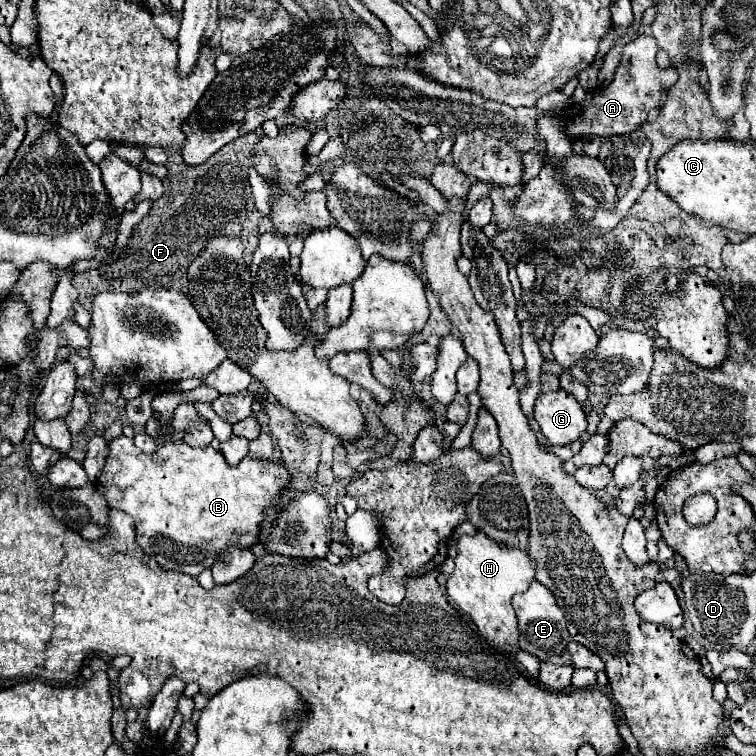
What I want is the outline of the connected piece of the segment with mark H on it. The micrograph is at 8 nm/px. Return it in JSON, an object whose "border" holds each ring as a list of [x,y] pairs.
{"border":[[[477,530],[475,536],[461,536],[457,540],[455,570],[447,580],[447,594],[459,608],[463,608],[471,616],[471,620],[487,640],[515,656],[515,652],[519,650],[519,632],[511,598],[517,592],[525,592],[533,578],[535,560],[531,560],[529,552],[515,546],[507,548],[505,544],[497,544],[489,536],[483,536],[481,530]]]}

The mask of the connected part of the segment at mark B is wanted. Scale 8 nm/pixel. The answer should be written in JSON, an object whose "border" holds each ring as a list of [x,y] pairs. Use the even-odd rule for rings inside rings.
{"border":[[[127,436],[111,440],[105,468],[95,480],[97,490],[107,498],[109,508],[123,510],[135,520],[137,544],[145,550],[145,554],[155,556],[161,566],[181,570],[193,578],[197,578],[205,568],[211,568],[227,546],[241,544],[241,548],[253,548],[259,540],[265,512],[279,502],[289,482],[289,470],[271,458],[261,460],[247,454],[237,466],[231,466],[213,446],[191,448],[185,442],[167,442],[153,454],[145,454]]]}

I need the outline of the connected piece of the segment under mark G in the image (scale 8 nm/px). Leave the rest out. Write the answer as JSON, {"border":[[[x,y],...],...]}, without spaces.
{"border":[[[565,390],[541,392],[535,400],[535,420],[543,436],[555,446],[571,444],[587,430],[581,404]]]}

